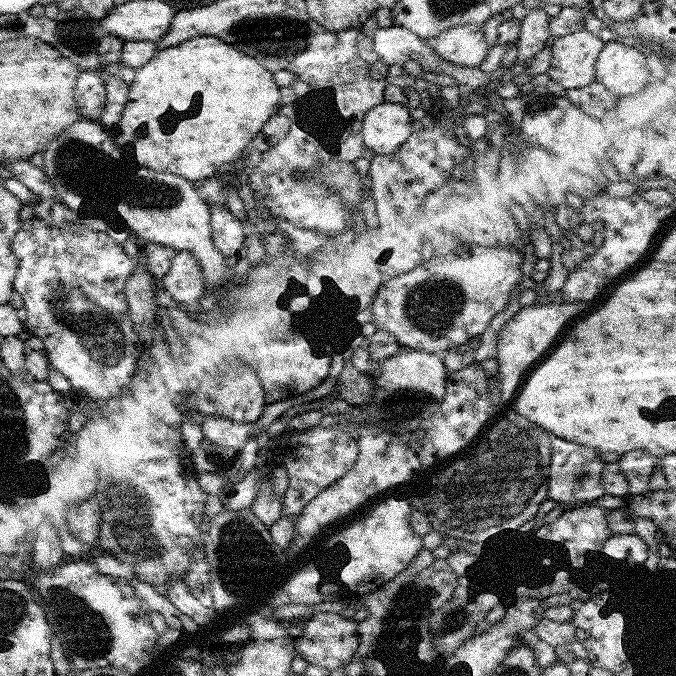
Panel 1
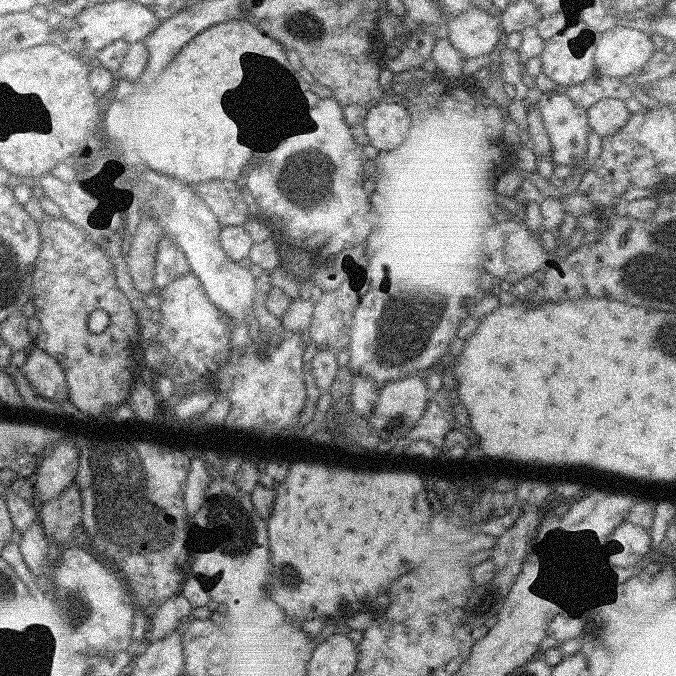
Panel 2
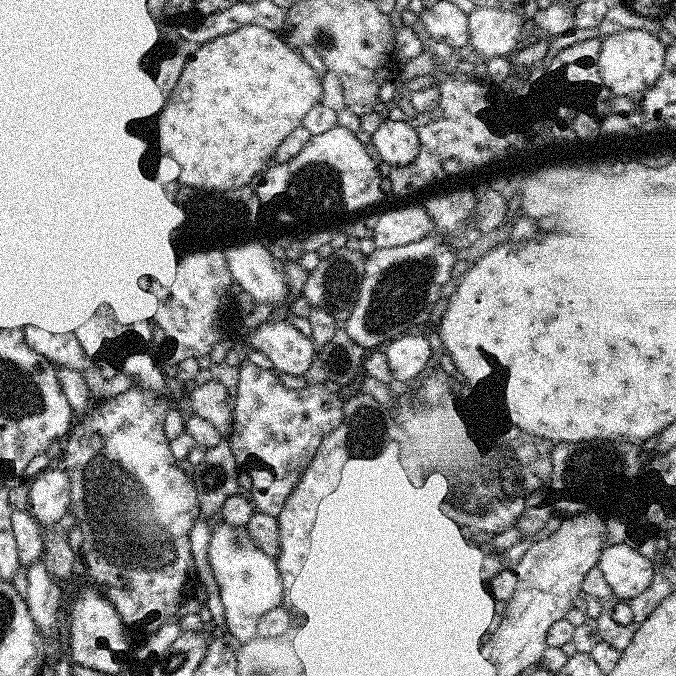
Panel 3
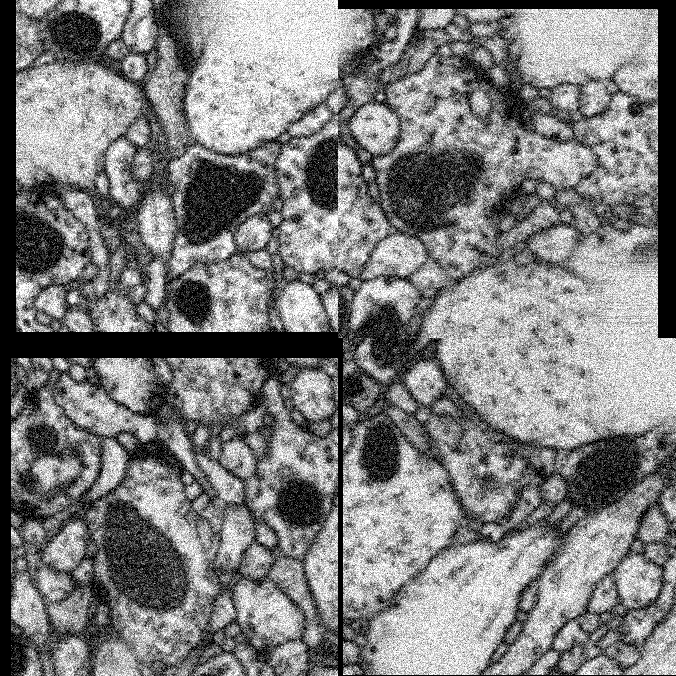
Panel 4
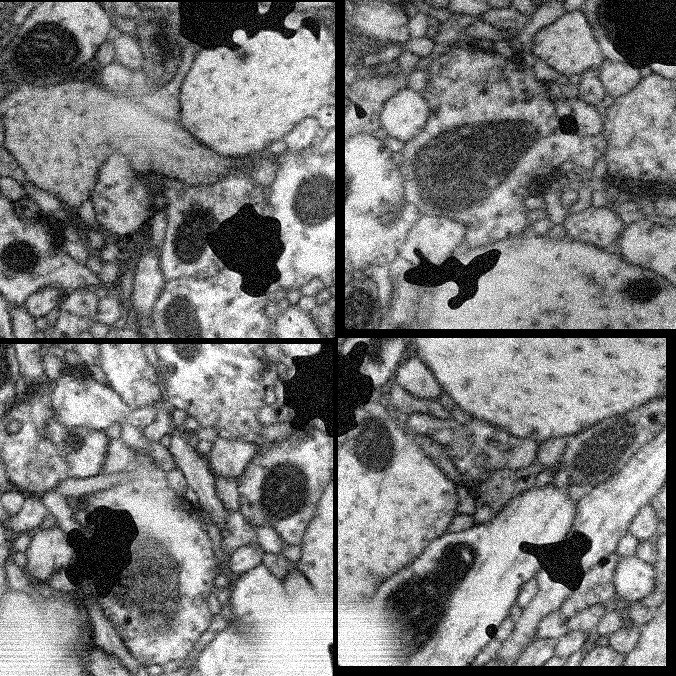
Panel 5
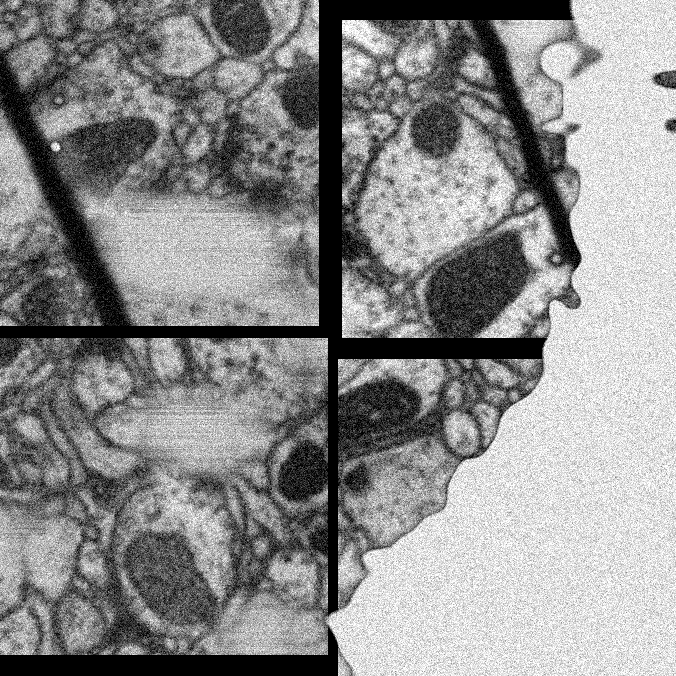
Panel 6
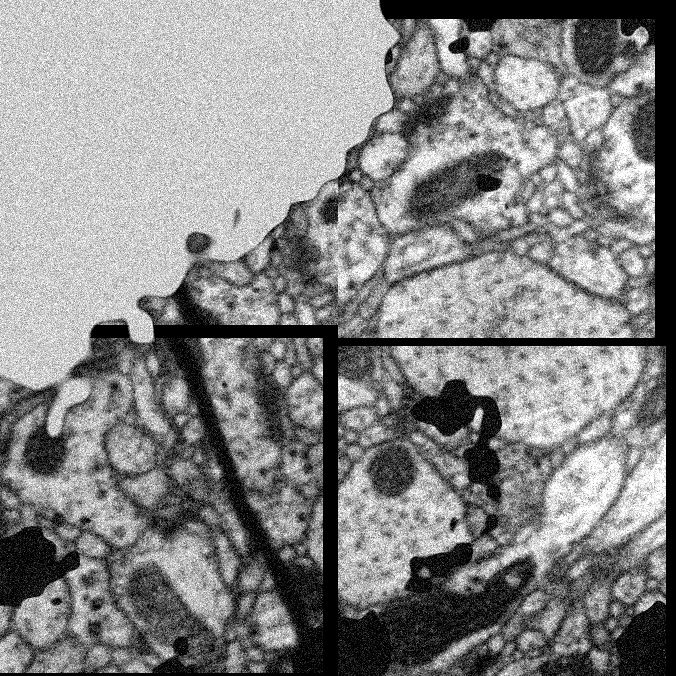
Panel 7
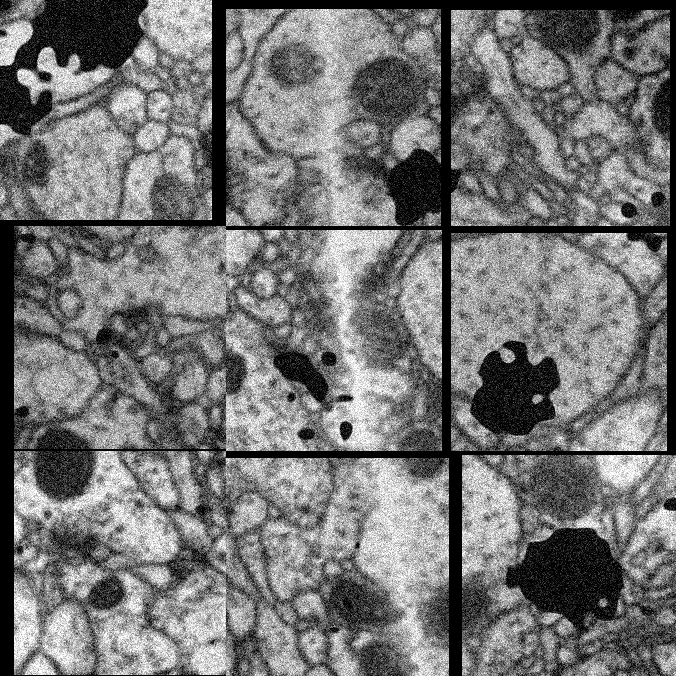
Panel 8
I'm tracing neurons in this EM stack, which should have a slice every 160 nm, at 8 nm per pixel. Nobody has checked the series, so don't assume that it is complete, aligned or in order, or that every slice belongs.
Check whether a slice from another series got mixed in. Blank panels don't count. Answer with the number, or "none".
none

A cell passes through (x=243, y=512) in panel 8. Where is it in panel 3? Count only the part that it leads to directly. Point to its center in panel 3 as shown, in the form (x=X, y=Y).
(x=210, y=402)

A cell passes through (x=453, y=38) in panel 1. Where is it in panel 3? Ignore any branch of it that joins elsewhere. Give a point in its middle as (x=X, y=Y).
(x=492, y=31)

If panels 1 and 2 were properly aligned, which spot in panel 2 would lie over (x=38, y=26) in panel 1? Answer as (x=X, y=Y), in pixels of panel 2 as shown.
(x=44, y=25)

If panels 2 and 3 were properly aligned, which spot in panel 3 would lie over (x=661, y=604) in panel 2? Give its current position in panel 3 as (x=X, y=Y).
(x=657, y=618)

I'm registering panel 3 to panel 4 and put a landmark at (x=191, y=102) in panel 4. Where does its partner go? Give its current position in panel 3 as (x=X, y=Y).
(x=180, y=129)

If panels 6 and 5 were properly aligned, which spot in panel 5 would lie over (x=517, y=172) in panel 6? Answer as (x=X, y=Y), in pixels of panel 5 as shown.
(x=468, y=491)

